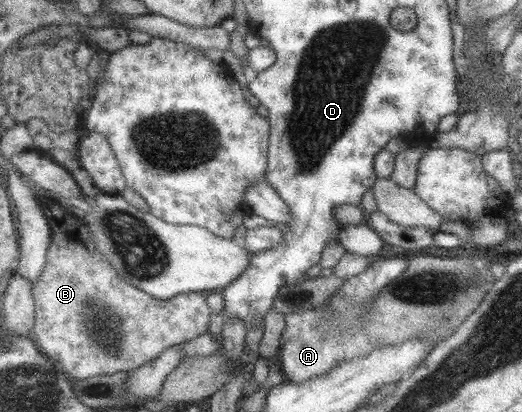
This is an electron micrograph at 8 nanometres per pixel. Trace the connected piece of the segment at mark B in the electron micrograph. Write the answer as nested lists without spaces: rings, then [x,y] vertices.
[[[43,191],[35,192],[35,195],[40,210],[48,218],[52,241],[45,268],[34,282],[37,322],[33,338],[39,351],[47,355],[62,372],[72,379],[83,381],[101,375],[131,372],[154,361],[171,347],[183,345],[185,341],[189,342],[209,332],[214,313],[207,304],[207,293],[183,293],[169,299],[151,296],[124,279],[95,246],[89,246],[84,232],[71,221],[69,210],[61,207],[58,201],[45,196]]]

